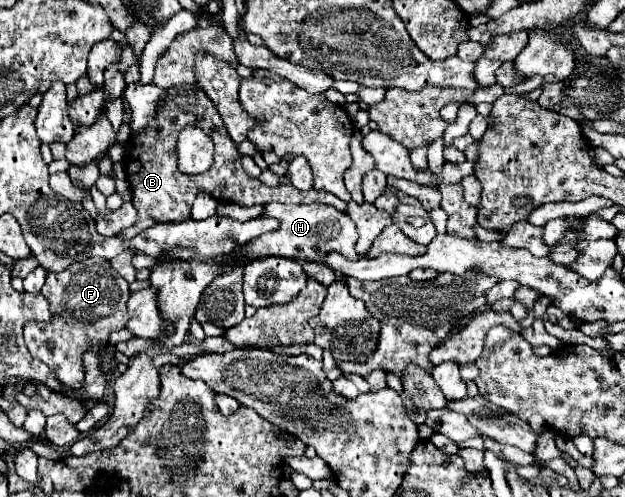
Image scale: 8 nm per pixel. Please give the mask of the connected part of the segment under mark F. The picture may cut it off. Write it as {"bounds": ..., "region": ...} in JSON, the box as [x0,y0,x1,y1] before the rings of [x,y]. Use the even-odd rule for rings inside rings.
{"bounds":[24,257,130,389],"region":[[[90,257],[80,263],[72,263],[62,273],[48,273],[42,295],[48,299],[52,313],[56,315],[52,327],[40,327],[40,323],[24,325],[24,339],[32,357],[46,363],[64,385],[78,389],[84,381],[82,349],[86,341],[108,343],[112,331],[124,329],[128,321],[126,301],[130,297],[126,279],[102,257]]]}

